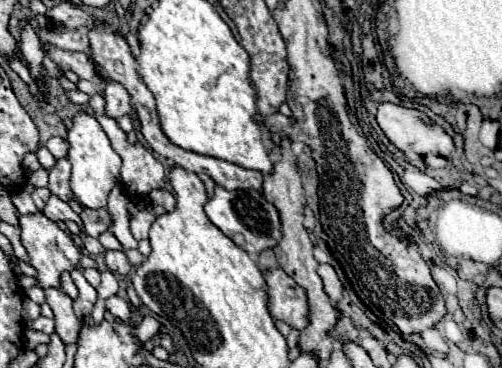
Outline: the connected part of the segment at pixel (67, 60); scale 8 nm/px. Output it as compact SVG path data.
M42 43L40 45L44 55L50 57L54 63L68 67L70 71L74 71L80 79L88 79L88 81L100 81L98 73L94 73L94 65L90 65L90 59L86 57L86 53L78 53L78 51L64 51L58 49L50 43Z

